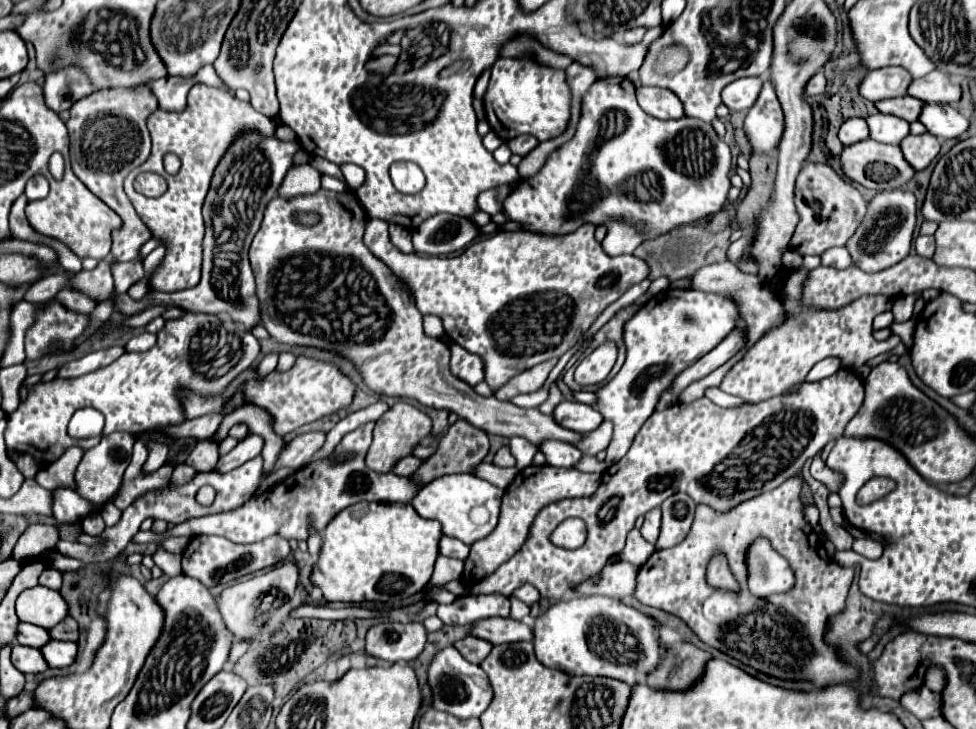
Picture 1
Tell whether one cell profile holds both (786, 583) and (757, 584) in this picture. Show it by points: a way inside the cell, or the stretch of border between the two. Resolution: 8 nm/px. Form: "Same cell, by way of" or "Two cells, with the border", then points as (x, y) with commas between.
Same cell, by way of (772, 586)

